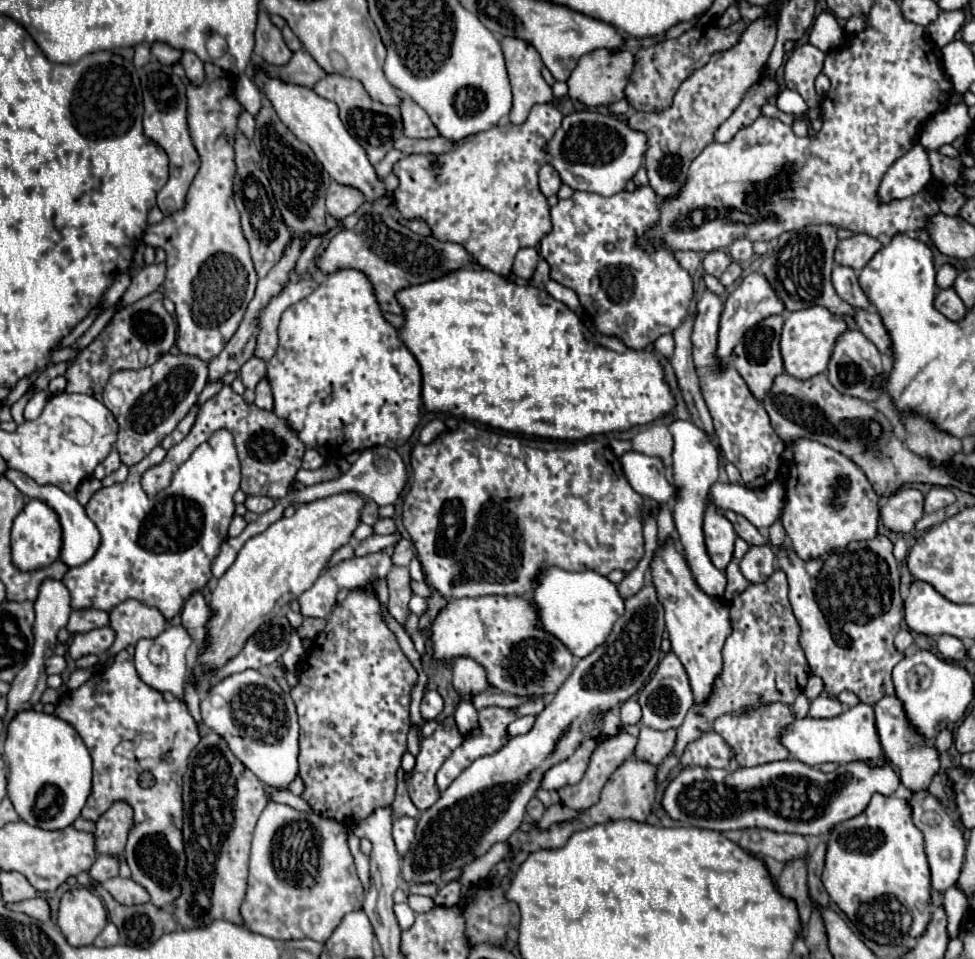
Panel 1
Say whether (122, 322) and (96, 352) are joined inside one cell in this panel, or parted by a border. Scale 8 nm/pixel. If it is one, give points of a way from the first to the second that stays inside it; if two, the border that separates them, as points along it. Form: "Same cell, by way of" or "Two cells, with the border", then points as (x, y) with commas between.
Same cell, by way of (110, 333)

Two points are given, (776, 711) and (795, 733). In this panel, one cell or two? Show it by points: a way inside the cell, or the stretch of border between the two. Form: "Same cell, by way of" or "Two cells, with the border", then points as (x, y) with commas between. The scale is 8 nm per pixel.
Two cells, with the border (792, 758), (788, 748), (782, 744), (782, 736), (784, 735), (784, 730), (794, 722), (795, 718)

